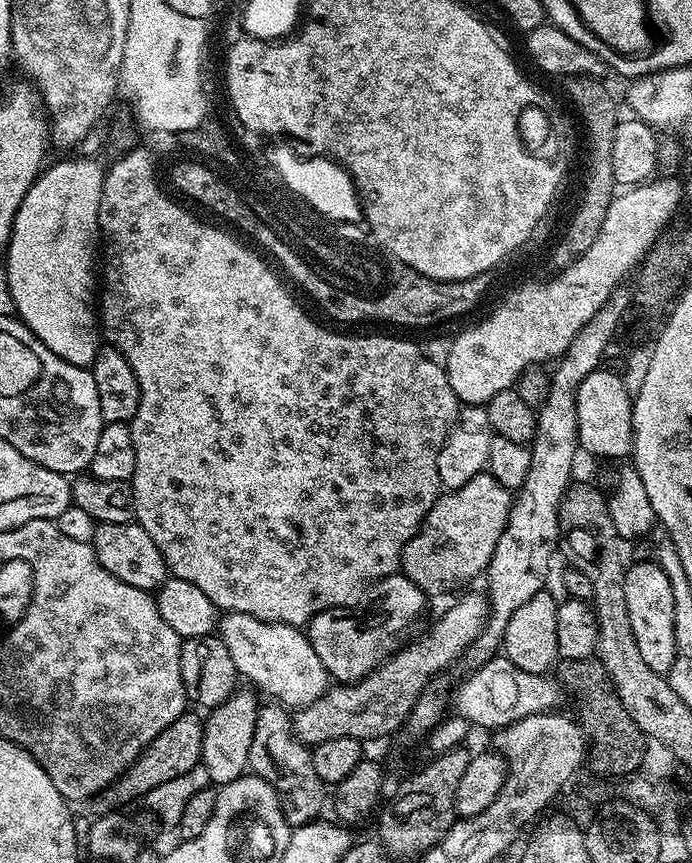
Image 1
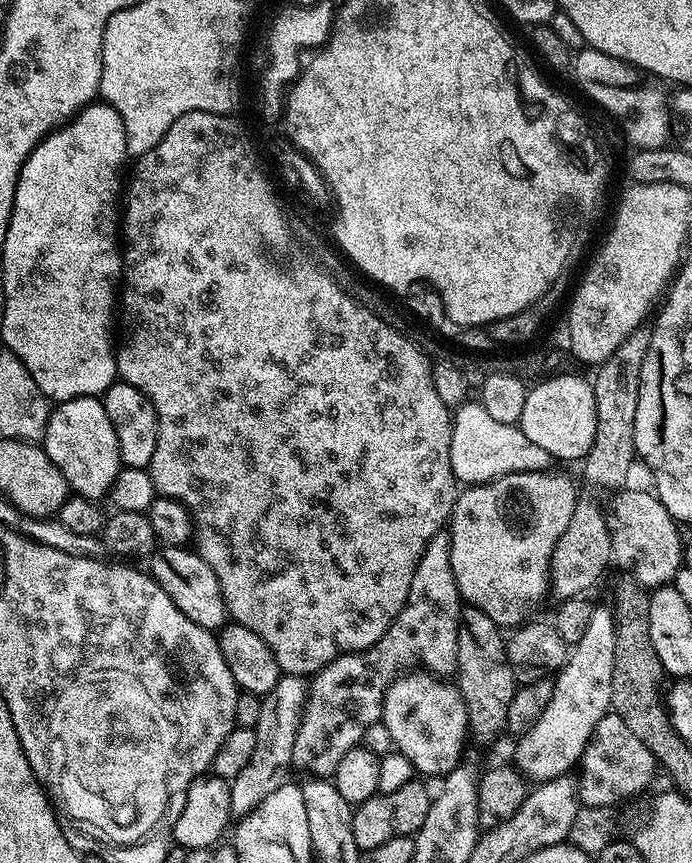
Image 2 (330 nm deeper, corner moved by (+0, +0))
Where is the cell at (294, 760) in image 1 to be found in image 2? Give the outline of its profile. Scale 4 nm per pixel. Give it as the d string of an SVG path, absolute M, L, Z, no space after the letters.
M447 531L434 534L422 550L404 608L386 632L366 651L337 656L311 677L298 738L294 738L292 763L297 769L306 768L316 778L333 776L346 750L363 741L365 722L383 709L384 695L395 677L421 666L437 678L448 678L455 673L462 601L454 582L454 566L450 564L451 546L452 538Z

